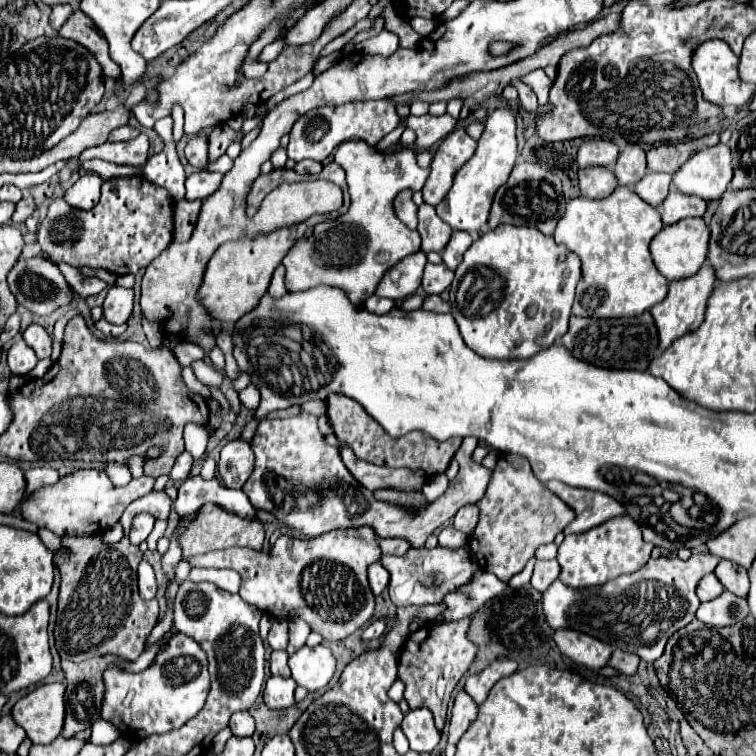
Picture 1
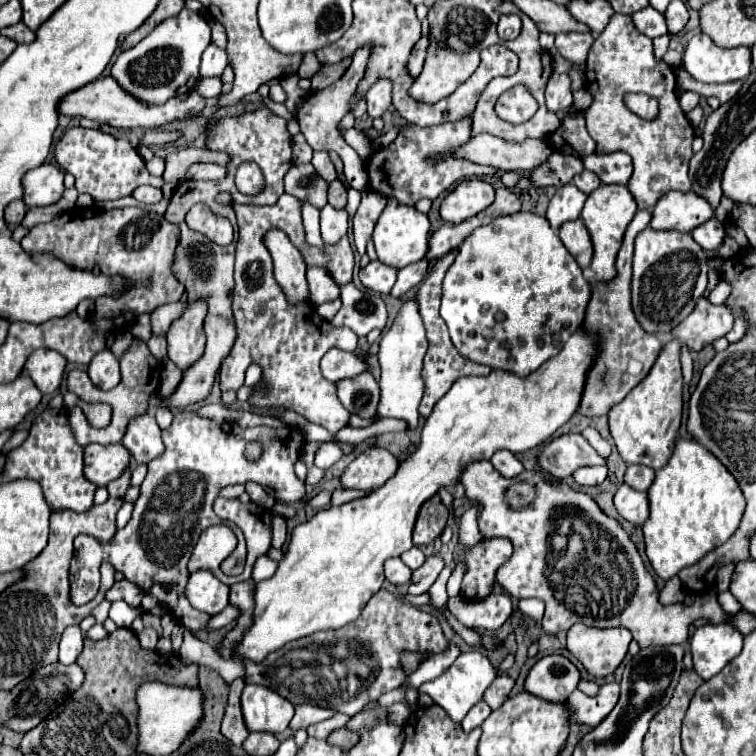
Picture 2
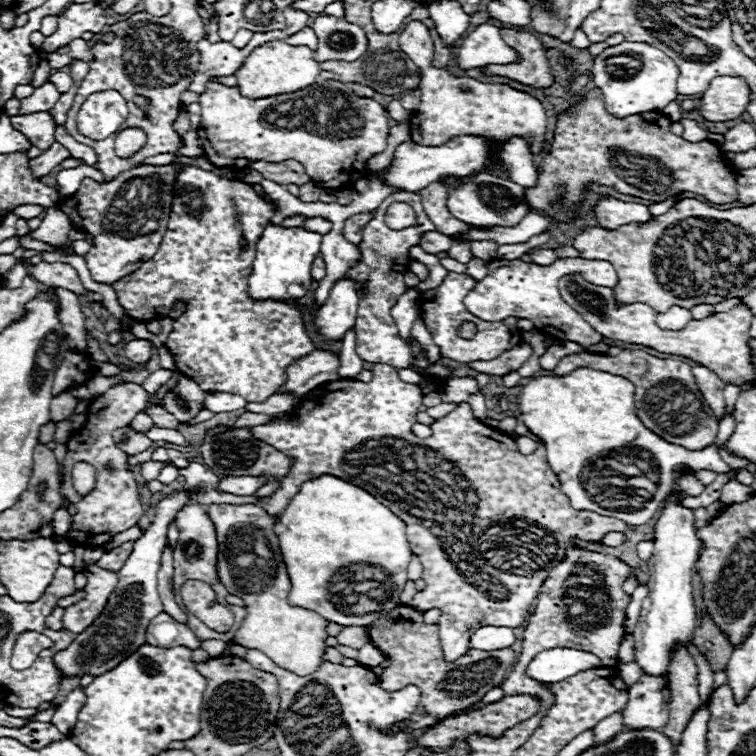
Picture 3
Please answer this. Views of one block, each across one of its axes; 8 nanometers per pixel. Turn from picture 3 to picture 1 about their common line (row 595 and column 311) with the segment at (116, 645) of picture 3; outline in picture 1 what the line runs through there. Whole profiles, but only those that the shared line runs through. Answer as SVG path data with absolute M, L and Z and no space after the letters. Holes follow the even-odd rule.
M376 100L376 102L354 102L354 104L344 104L336 108L318 108L308 114L304 114L292 128L290 132L290 144L288 144L288 158L294 162L300 162L304 158L312 158L318 162L324 162L338 144L346 140L360 138L368 142L370 146L376 146L388 132L392 132L398 124L398 114L392 108L392 102L386 100Z

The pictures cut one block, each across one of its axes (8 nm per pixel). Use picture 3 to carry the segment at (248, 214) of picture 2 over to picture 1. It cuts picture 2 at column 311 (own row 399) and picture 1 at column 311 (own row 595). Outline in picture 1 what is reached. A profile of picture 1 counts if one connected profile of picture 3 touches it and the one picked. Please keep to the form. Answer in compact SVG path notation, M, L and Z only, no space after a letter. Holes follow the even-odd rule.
M302 412L300 416L286 420L260 420L256 434L250 440L256 454L256 466L246 482L246 496L256 510L274 514L288 528L302 532L308 538L338 528L372 526L380 538L400 536L418 548L424 546L426 538L448 522L462 506L476 504L484 496L492 470L472 462L472 453L477 445L478 439L473 436L463 439L454 456L459 464L456 478L438 500L428 504L424 514L420 512L420 516L414 516L394 504L378 502L368 488L362 488L362 484L354 480L342 464L340 450L326 444L324 434L316 426L316 416Z

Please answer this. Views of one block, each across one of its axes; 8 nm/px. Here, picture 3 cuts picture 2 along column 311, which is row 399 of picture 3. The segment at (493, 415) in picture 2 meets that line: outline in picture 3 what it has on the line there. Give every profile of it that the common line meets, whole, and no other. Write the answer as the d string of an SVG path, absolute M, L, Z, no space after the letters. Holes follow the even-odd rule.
M578 368L568 376L538 376L532 378L518 396L520 406L520 420L524 426L544 440L546 444L546 458L556 472L564 494L568 494L570 506L576 510L588 510L604 516L616 516L628 524L644 524L648 522L660 508L660 502L672 492L674 486L674 466L687 464L694 471L701 469L714 470L718 474L730 472L730 466L720 458L718 450L735 429L733 414L728 414L720 423L714 444L710 448L700 451L689 451L682 446L664 442L658 434L648 430L642 420L636 416L634 406L634 386L630 380L590 368ZM622 448L642 448L652 454L660 466L660 486L652 500L646 502L642 510L606 510L600 508L586 492L580 474L588 468L594 460L602 456L610 456L610 452L620 452Z

